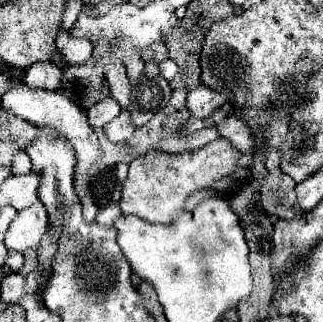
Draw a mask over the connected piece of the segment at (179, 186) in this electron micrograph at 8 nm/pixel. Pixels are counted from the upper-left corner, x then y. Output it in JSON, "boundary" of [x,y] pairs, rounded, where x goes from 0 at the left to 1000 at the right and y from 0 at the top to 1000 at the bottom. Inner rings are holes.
{"boundary":[[[672,429],[647,447],[635,447],[616,466],[567,472],[567,478],[517,478],[492,466],[461,466],[443,484],[418,491],[399,516],[399,547],[375,590],[375,658],[381,665],[418,665],[467,696],[517,696],[536,689],[567,652],[573,621],[622,584],[653,578],[659,565],[709,547],[740,522],[740,491],[752,478],[703,435]]]}

